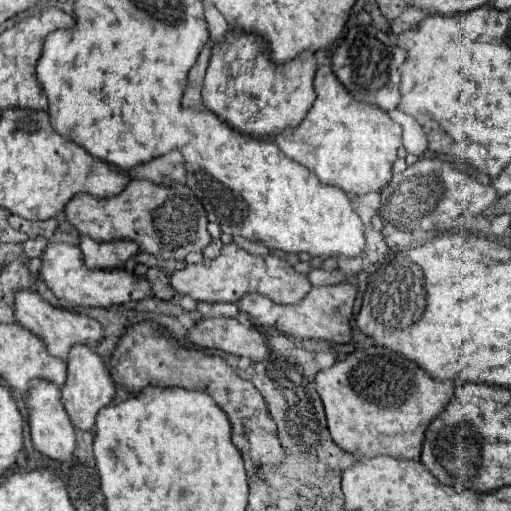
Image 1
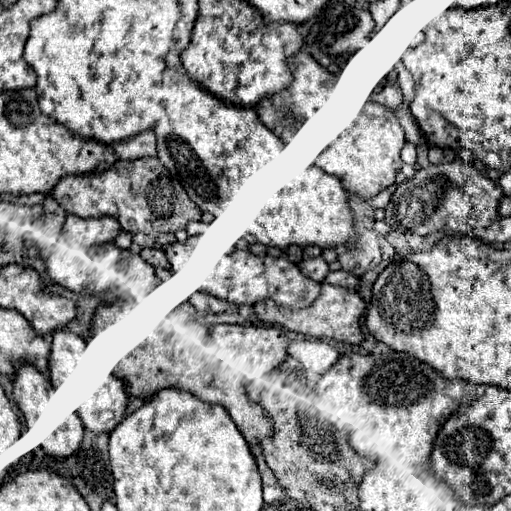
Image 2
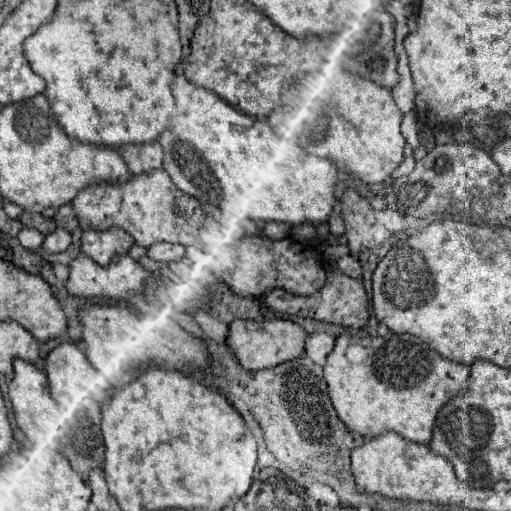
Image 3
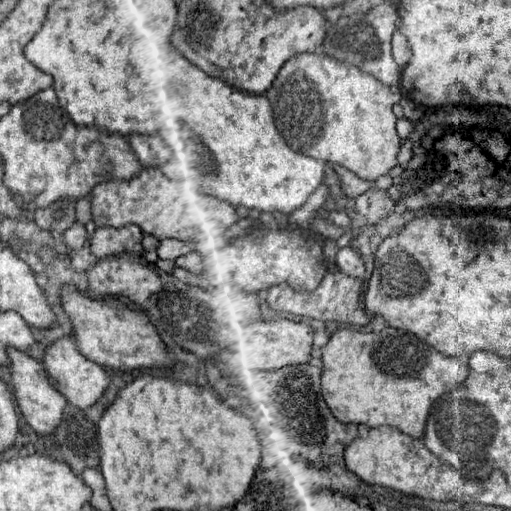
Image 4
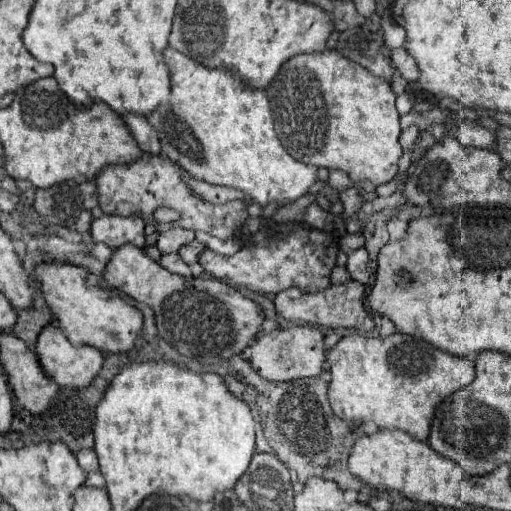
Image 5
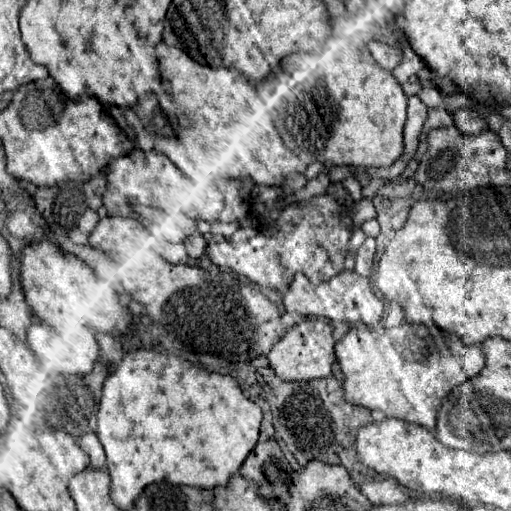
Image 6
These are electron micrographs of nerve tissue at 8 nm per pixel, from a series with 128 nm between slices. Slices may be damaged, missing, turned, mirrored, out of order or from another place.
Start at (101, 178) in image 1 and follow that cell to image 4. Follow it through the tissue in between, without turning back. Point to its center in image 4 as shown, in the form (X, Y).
(47, 158)

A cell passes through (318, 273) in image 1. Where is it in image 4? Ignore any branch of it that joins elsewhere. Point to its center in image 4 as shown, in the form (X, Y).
(351, 264)

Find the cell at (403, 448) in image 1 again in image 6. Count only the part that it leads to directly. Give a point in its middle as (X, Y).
(407, 371)

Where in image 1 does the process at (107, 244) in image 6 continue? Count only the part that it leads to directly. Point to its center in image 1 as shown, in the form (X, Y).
(111, 254)

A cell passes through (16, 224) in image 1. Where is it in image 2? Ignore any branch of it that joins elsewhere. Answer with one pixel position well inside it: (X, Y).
(26, 213)

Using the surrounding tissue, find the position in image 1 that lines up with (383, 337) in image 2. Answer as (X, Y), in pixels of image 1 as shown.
(377, 330)

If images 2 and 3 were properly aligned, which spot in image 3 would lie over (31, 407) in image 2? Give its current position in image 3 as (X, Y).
(31, 418)

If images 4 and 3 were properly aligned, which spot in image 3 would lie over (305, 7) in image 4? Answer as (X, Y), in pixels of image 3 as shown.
(304, 20)

